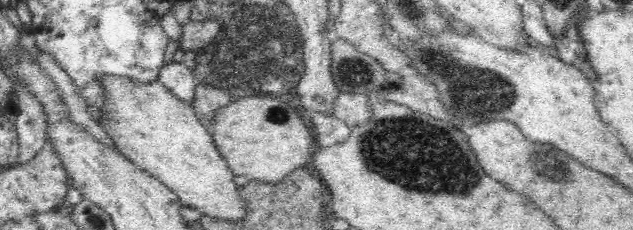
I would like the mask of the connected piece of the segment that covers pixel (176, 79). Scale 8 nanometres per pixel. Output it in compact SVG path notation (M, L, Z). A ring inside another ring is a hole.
M182 62L164 64L158 80L166 85L182 102L192 105L196 98L198 82L194 72Z

